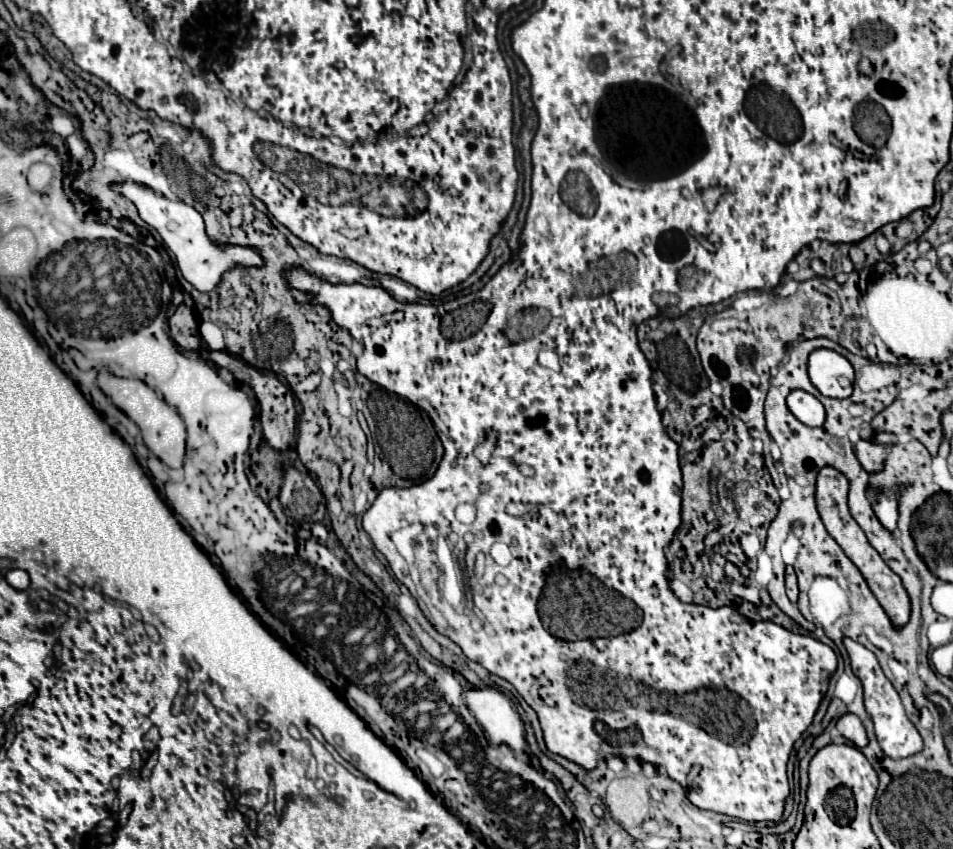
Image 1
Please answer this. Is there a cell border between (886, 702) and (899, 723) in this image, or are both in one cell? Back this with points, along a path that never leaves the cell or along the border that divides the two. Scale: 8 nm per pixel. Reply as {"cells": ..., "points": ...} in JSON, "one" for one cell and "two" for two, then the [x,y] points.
{"cells":"one","points":[[893,711]]}

